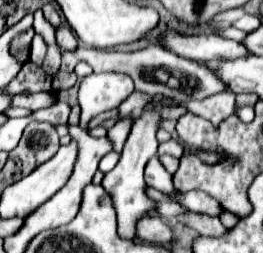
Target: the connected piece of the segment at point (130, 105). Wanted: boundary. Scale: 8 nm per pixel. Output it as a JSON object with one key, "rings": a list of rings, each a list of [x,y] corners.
{"rings":[[[134,91],[122,105],[120,105],[120,113],[122,115],[128,115],[130,111],[134,109],[142,109],[146,103],[152,101],[152,95],[146,95],[146,93],[140,93],[140,91]]]}

